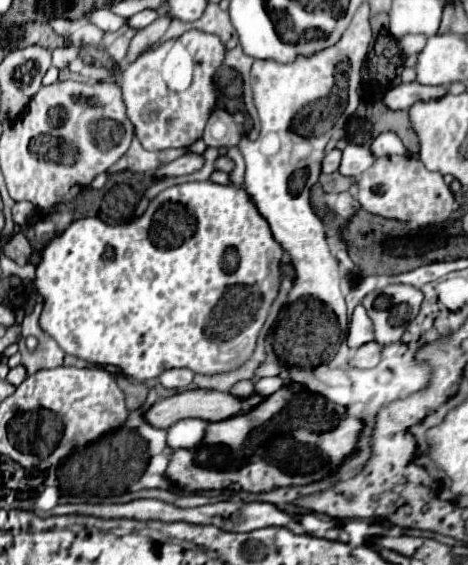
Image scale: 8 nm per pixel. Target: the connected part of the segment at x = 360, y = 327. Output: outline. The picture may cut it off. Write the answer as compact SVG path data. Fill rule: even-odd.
M357 305L353 315L351 315L351 323L349 323L349 335L347 335L349 349L357 349L357 347L361 347L373 339L375 339L375 335L373 335L371 319L365 313L363 305Z

